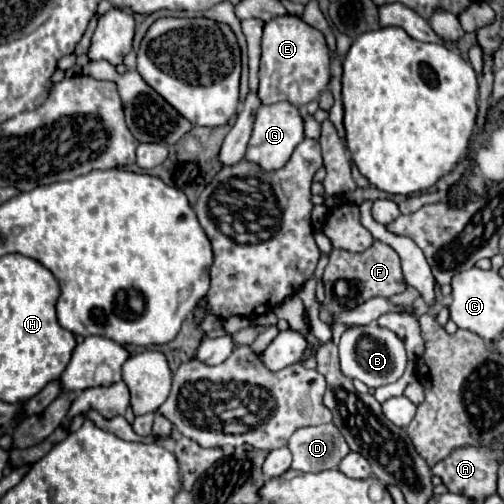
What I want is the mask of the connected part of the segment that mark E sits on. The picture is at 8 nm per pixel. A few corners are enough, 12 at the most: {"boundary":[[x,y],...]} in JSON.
{"boundary":[[296,15],[264,25],[262,103],[328,87],[324,35]]}

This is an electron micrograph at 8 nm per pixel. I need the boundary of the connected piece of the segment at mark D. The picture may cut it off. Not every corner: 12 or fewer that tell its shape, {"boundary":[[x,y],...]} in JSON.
{"boundary":[[334,423],[298,429],[292,469],[336,469],[350,453]]}

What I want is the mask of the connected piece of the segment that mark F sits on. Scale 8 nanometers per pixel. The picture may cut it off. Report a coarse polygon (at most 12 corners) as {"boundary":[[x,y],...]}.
{"boundary":[[374,241],[334,249],[322,311],[336,315],[406,289],[400,257]]}

